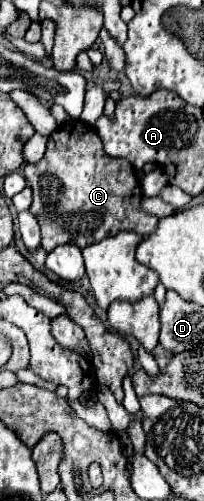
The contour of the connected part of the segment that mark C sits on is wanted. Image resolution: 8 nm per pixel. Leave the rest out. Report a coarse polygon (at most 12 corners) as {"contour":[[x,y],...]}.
{"contour":[[69,120],[25,164],[45,252],[159,218],[99,134]]}

